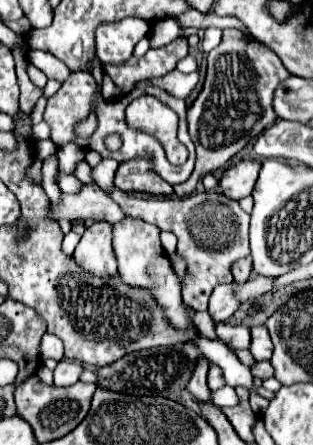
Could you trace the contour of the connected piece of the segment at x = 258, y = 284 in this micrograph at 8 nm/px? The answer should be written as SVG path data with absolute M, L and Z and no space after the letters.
M250 276L250 280L244 286L238 286L236 296L240 298L240 302L246 302L250 298L262 296L266 292L270 292L274 288L274 280L272 278L264 278L264 276Z

